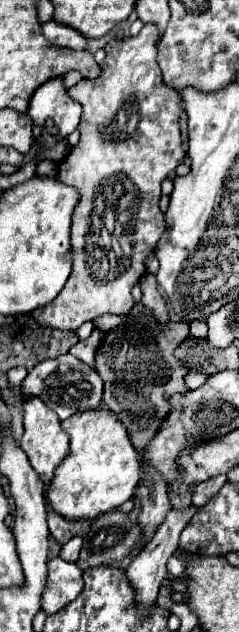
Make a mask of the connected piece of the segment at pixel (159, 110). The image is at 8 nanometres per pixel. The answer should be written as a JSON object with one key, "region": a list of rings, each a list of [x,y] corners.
{"region":[[[146,23],[136,37],[122,41],[110,41],[106,45],[106,59],[102,63],[102,75],[98,79],[82,79],[68,89],[72,99],[82,103],[80,141],[72,147],[70,155],[58,167],[58,179],[80,191],[80,201],[72,217],[72,253],[74,269],[64,285],[64,291],[48,303],[48,307],[34,311],[36,321],[56,329],[76,331],[84,321],[92,321],[100,315],[126,315],[132,305],[132,287],[140,283],[146,273],[146,257],[154,251],[162,231],[164,213],[158,209],[160,183],[176,169],[184,157],[180,115],[184,113],[184,101],[178,91],[164,87],[160,79],[160,67],[156,63],[158,29],[154,23]]]}

